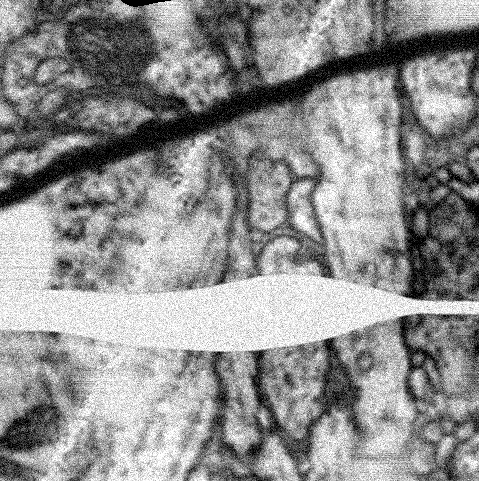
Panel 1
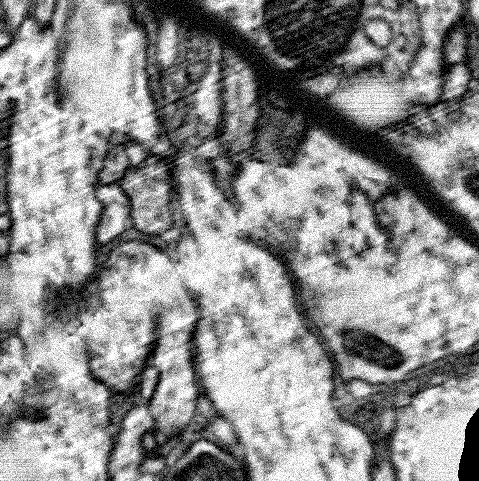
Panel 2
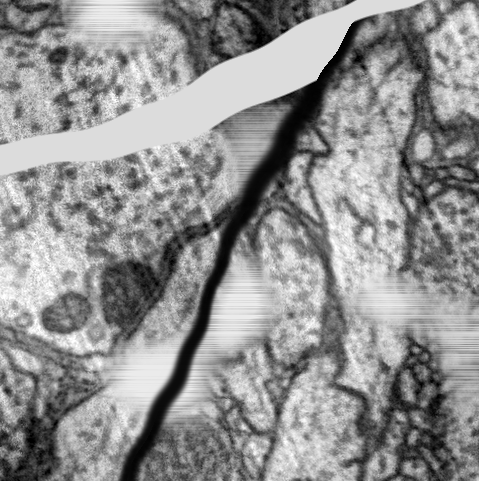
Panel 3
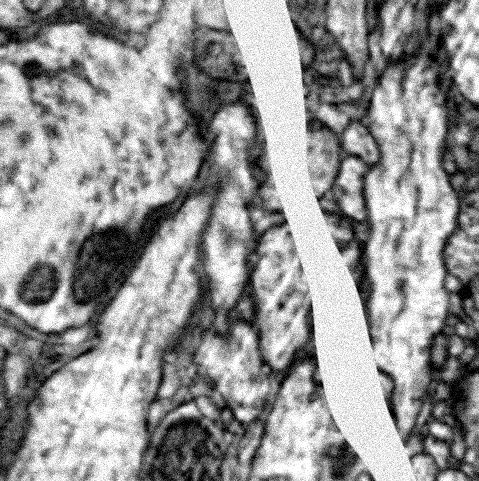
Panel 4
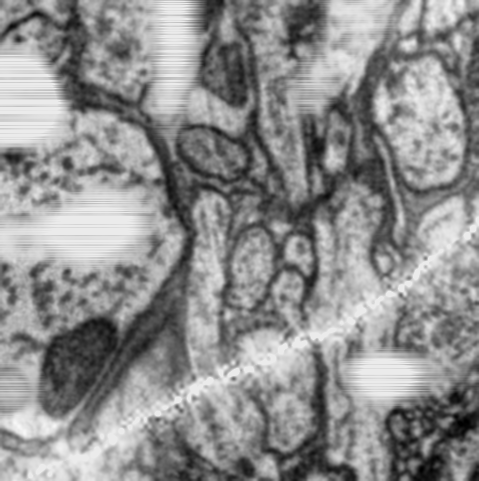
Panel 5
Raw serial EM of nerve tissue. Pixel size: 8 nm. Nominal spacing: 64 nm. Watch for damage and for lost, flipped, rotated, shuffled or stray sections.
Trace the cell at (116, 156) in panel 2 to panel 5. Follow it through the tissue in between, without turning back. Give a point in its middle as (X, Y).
(299, 252)

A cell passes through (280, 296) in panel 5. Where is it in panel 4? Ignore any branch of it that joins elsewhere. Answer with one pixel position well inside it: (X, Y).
(348, 188)

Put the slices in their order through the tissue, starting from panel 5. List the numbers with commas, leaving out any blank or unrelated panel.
5, 4, 3, 1, 2

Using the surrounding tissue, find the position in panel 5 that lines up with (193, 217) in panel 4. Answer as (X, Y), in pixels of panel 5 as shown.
(173, 314)

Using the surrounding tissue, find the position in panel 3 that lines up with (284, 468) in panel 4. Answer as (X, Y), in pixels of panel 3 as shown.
(300, 466)

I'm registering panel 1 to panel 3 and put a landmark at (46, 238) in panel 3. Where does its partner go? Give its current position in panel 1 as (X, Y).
(2, 338)

